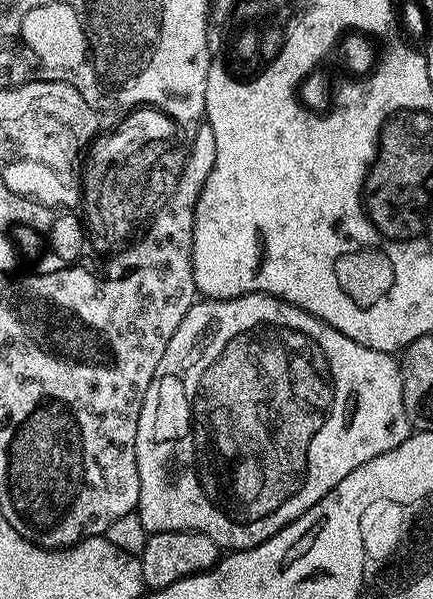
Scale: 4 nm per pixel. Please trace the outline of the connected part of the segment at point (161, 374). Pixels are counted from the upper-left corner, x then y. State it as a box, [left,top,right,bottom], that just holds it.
[135,293,410,551]

